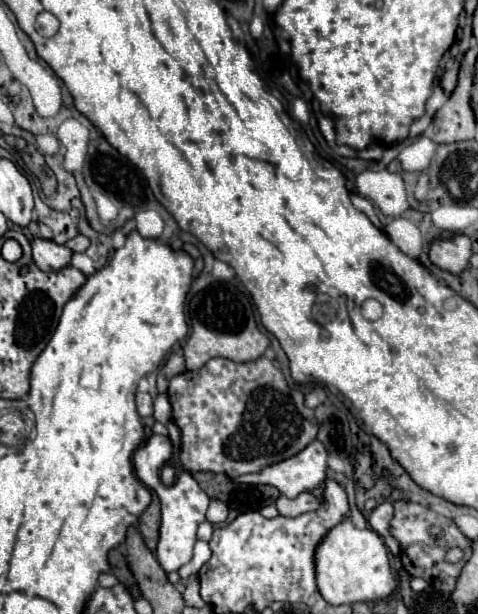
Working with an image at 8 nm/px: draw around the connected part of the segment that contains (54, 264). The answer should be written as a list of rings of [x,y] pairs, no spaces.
[[[42,238],[32,240],[32,254],[34,254],[36,266],[40,266],[40,270],[44,272],[68,268],[72,260],[72,250],[68,250],[66,246],[58,246],[52,240],[42,240]]]

